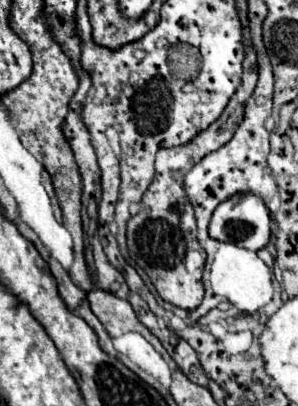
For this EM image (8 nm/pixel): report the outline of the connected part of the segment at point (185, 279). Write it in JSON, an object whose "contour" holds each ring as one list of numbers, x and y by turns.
{"contour":[[245,51,243,59,243,77,241,77,241,87,235,91,231,101,227,103,225,111,221,117,211,123,205,131,197,133,195,139,191,139,185,145,179,147,169,147,169,149,159,149,157,153,157,167,155,167,155,179,145,191,141,199,141,211,129,219,127,223,127,245,129,245,129,257,145,269,149,275,151,283,155,285,157,293,163,297,163,301,181,307,181,309,195,309,203,295,203,265,205,265,205,251,197,243,197,223,193,215,193,205,185,195,183,189,183,179,187,171,199,163,207,153,223,147,243,121,243,109,245,101,251,97,255,83,257,83,257,55,255,51]]}

